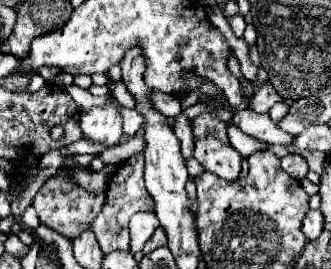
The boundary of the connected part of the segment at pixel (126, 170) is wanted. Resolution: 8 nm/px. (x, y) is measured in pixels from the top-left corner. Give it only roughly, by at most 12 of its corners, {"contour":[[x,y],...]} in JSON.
{"contour":[[143,156],[119,164],[91,224],[103,250],[129,250],[129,218],[151,212]]}

